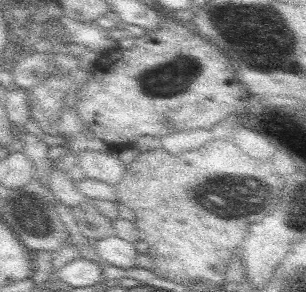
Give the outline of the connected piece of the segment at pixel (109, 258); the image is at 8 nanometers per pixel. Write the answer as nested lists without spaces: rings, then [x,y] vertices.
[[[113,235],[97,241],[91,247],[102,261],[112,266],[124,269],[136,268],[136,258],[138,258],[139,253],[132,242],[127,242]]]

